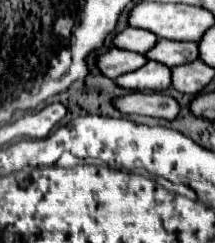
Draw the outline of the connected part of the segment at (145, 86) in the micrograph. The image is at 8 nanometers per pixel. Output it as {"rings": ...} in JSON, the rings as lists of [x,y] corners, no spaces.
{"rings":[[[150,60],[142,68],[116,78],[116,84],[126,90],[152,90],[152,92],[166,90],[172,86],[170,68],[166,68],[166,64]]]}

